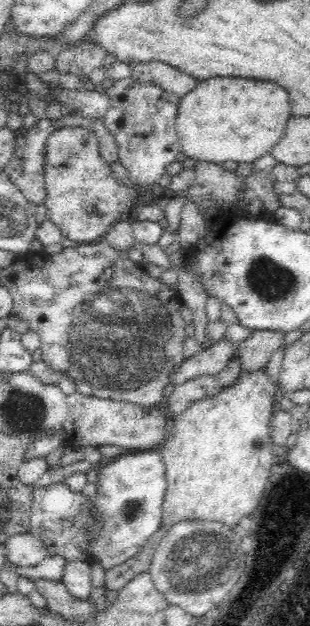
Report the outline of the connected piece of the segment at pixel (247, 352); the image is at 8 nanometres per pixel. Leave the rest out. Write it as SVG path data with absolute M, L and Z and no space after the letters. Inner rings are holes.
M255 330L239 343L239 362L243 372L262 369L270 361L275 350L284 342L286 333L281 330Z

